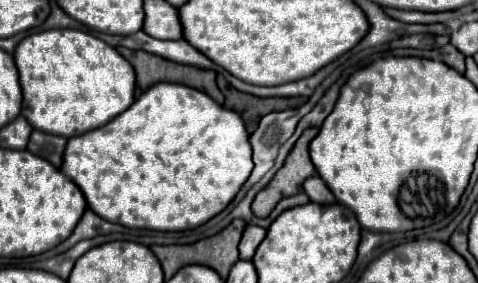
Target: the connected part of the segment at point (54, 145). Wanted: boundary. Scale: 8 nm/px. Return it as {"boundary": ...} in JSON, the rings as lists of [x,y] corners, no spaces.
{"boundary":[[[33,129],[31,137],[29,137],[29,143],[27,143],[27,151],[31,151],[37,157],[43,157],[45,161],[49,161],[55,167],[61,167],[61,157],[63,157],[65,143],[67,143],[65,137]]]}

